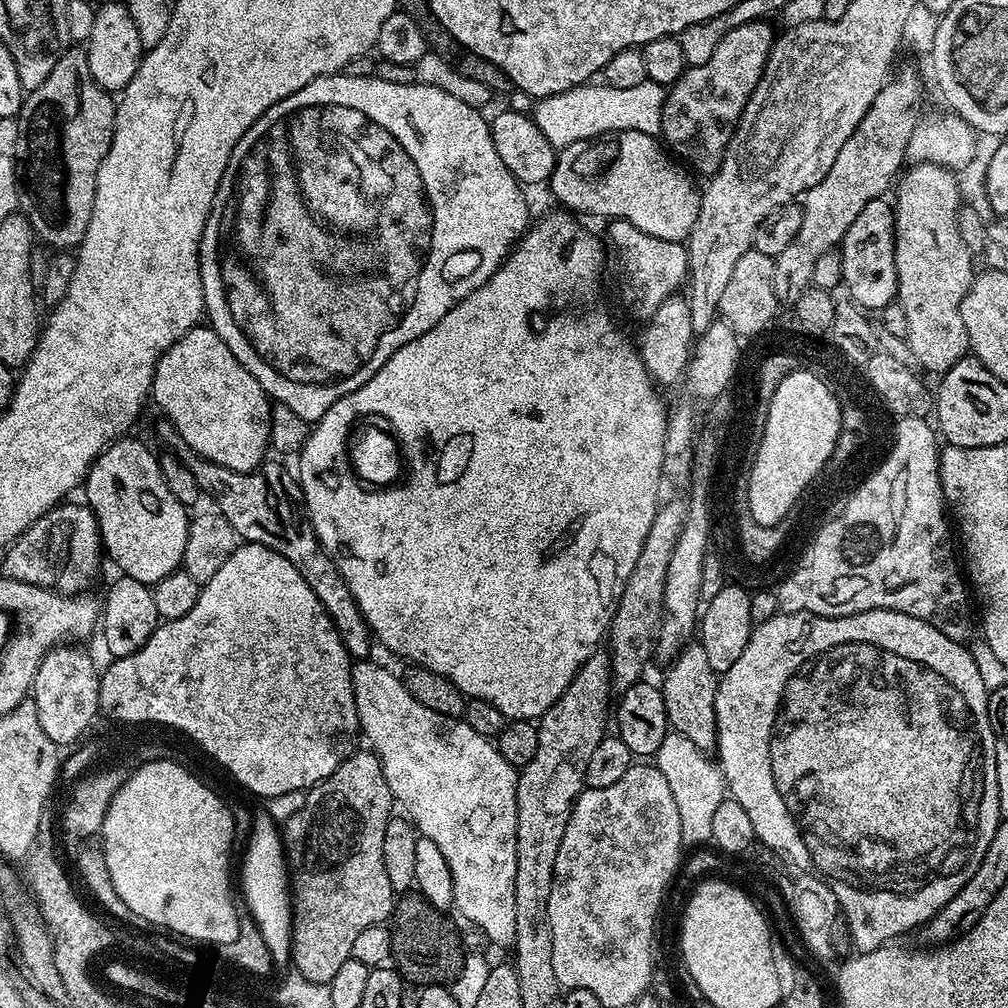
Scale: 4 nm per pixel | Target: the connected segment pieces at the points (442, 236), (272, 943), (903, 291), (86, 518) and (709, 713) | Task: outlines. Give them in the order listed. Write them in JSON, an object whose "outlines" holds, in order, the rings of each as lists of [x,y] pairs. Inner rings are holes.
{"outlines":[[[[333,74],[320,76],[314,82],[302,86],[302,90],[290,94],[290,98],[282,98],[277,104],[265,110],[253,122],[250,130],[246,130],[246,134],[242,134],[242,138],[238,142],[238,146],[234,146],[234,150],[230,154],[230,162],[222,174],[222,182],[216,191],[216,197],[212,203],[200,243],[200,273],[204,287],[204,311],[207,323],[216,331],[218,338],[222,338],[222,342],[226,342],[226,346],[230,346],[230,354],[234,354],[234,358],[238,358],[238,362],[242,362],[242,366],[246,366],[246,370],[250,370],[250,374],[254,374],[254,378],[258,378],[262,390],[275,403],[290,406],[290,410],[294,410],[294,414],[298,414],[298,418],[303,420],[309,422],[320,420],[322,414],[326,414],[326,410],[330,410],[330,406],[334,406],[334,402],[338,402],[338,398],[342,398],[347,392],[358,390],[358,386],[362,386],[367,380],[374,378],[374,374],[378,374],[380,367],[398,349],[406,346],[406,342],[414,342],[414,338],[422,338],[422,334],[426,334],[426,330],[430,330],[437,324],[455,304],[462,302],[462,298],[466,298],[466,294],[478,290],[478,286],[485,284],[500,269],[500,265],[503,264],[504,259],[508,257],[508,253],[512,251],[520,237],[528,231],[530,219],[528,220],[528,200],[524,197],[525,189],[520,181],[514,178],[514,174],[510,174],[510,170],[506,170],[502,158],[498,158],[498,150],[494,150],[494,138],[490,138],[489,121],[486,116],[484,120],[484,114],[481,109],[472,108],[466,102],[462,102],[462,98],[454,98],[454,94],[446,94],[446,90],[438,90],[434,86],[426,86],[419,82],[410,86],[398,86],[394,82],[382,82],[376,79],[375,75],[352,78]]],[[[260,810],[260,813],[252,820],[252,829],[248,832],[248,845],[244,848],[244,865],[240,868],[240,880],[238,876],[238,884],[244,887],[244,904],[248,907],[247,915],[258,926],[258,930],[262,934],[263,941],[266,942],[266,950],[270,952],[270,958],[273,965],[277,969],[288,968],[292,958],[292,893],[290,891],[290,877],[288,875],[288,865],[284,855],[284,842],[282,839],[281,829],[278,827],[277,821],[273,820],[272,816],[266,810]]],[[[918,164],[909,167],[899,177],[894,188],[895,192],[896,295],[902,310],[906,310],[907,341],[910,350],[913,351],[915,363],[919,367],[924,367],[928,372],[943,374],[952,369],[970,352],[966,326],[962,326],[960,307],[962,307],[962,298],[966,298],[974,279],[974,271],[972,272],[974,255],[966,248],[966,243],[962,242],[962,235],[959,233],[958,215],[962,211],[962,205],[960,205],[962,187],[955,171],[940,165]]],[[[87,503],[59,506],[47,512],[38,522],[13,542],[12,547],[3,549],[5,577],[33,584],[39,588],[51,588],[65,596],[75,596],[89,591],[100,572],[102,560],[102,541],[100,527],[96,525],[96,515]]],[[[688,642],[681,647],[678,655],[667,665],[662,691],[666,702],[666,714],[671,731],[690,738],[698,750],[712,754],[717,751],[716,739],[716,686],[718,674],[706,659],[706,650],[699,642]],[[669,667],[669,668],[668,668]]]]}

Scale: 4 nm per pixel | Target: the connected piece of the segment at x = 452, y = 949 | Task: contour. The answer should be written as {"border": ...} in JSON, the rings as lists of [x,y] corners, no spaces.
{"border":[[[404,894],[395,901],[390,927],[392,930],[391,963],[409,985],[451,985],[462,970],[466,949],[460,945],[456,928],[441,909],[430,906],[419,894]]]}

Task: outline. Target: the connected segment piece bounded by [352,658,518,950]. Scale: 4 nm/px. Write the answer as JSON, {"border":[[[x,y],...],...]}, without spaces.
{"border":[[[360,658],[352,665],[352,689],[354,690],[354,706],[358,710],[358,722],[360,732],[368,739],[367,747],[376,753],[382,766],[382,774],[386,778],[386,786],[390,786],[393,801],[397,805],[404,807],[403,815],[411,820],[412,827],[417,833],[430,842],[438,845],[438,851],[446,858],[446,866],[450,868],[450,878],[454,884],[454,898],[452,908],[460,911],[460,916],[464,920],[469,920],[474,927],[484,932],[484,936],[492,944],[497,944],[500,948],[512,950],[515,946],[515,912],[514,912],[514,870],[516,869],[516,823],[518,822],[518,802],[516,801],[516,791],[518,790],[518,768],[511,765],[500,753],[499,747],[489,737],[478,734],[473,730],[463,718],[454,716],[443,716],[434,710],[429,710],[410,694],[410,690],[404,685],[403,679],[399,675],[395,676],[388,668],[383,668],[380,664],[375,664],[372,658]]]}

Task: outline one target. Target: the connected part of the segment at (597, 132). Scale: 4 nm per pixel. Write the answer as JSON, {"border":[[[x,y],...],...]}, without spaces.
{"border":[[[649,79],[626,90],[618,90],[603,82],[589,82],[557,96],[537,99],[534,119],[538,130],[546,134],[546,142],[553,144],[557,150],[568,150],[571,144],[580,146],[618,132],[641,132],[659,137],[665,95],[665,85]]]}

